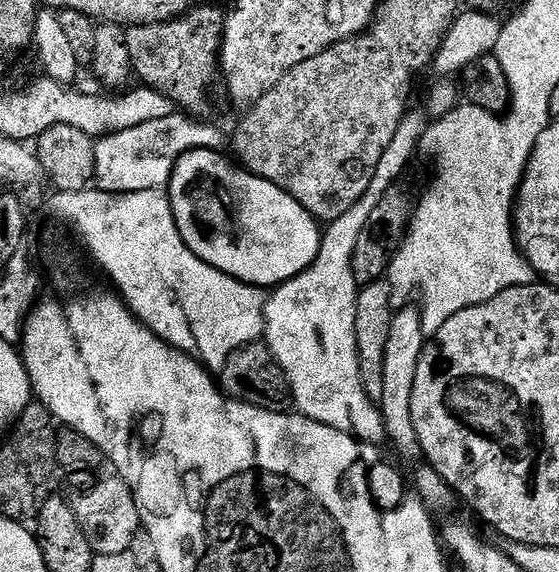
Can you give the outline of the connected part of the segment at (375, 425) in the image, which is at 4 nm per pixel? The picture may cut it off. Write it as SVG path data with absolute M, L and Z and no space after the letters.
M415 109L407 110L406 115L401 119L400 128L396 129L396 137L392 137L388 149L384 149L384 157L380 157L380 165L376 165L376 173L372 173L372 181L368 181L368 189L364 189L364 197L360 197L360 201L356 201L356 205L352 205L348 213L336 217L336 221L332 221L323 230L320 253L316 261L307 271L301 271L288 282L278 284L269 292L265 300L264 342L288 377L292 403L298 406L295 408L308 419L335 427L342 433L356 435L354 437L357 440L371 445L385 444L387 435L379 404L371 399L366 386L362 384L362 370L356 345L356 301L360 284L354 276L350 258L356 249L356 237L360 237L360 233L368 225L368 217L372 217L372 209L376 209L376 205L380 205L383 197L395 188L397 183L394 182L405 173L414 151L416 155L419 150L423 133L428 126L428 118L426 119L424 112Z

